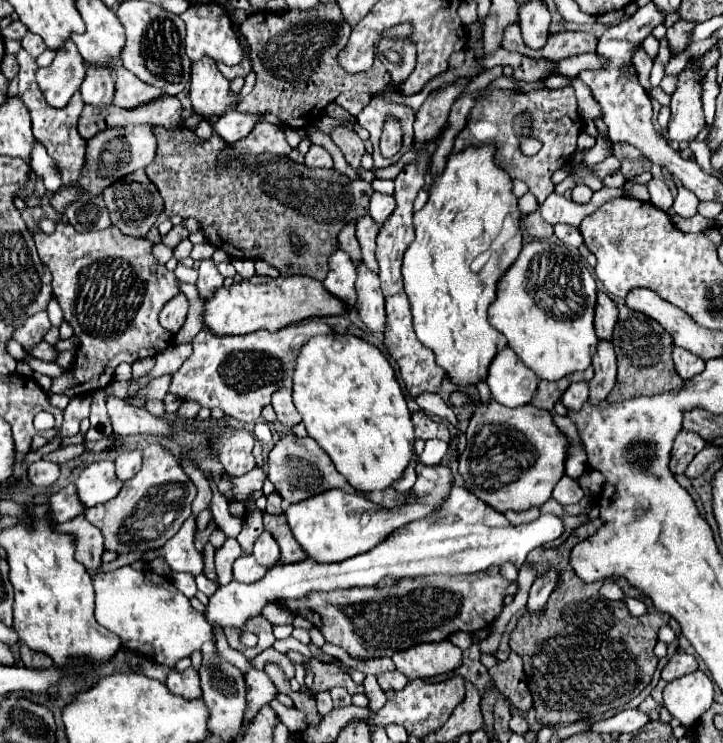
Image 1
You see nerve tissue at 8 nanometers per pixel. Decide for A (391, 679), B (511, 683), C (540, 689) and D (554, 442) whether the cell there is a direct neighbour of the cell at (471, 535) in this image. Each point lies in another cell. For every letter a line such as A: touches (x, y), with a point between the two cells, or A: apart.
A: apart
B: apart
C: touches (534, 548)
D: touches (482, 500)

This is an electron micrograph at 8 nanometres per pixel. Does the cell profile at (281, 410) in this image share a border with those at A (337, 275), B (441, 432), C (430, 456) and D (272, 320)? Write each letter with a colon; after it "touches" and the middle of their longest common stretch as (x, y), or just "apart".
A: apart
B: apart
C: apart
D: apart

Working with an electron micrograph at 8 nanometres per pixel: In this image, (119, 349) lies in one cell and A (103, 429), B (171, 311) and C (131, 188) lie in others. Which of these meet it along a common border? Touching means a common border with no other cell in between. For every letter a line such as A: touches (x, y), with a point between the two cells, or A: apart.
A: touches (96, 389)
B: touches (159, 313)
C: touches (126, 234)

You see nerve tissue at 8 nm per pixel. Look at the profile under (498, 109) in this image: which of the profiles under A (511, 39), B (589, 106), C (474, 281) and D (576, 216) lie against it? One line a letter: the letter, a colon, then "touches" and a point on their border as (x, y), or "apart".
A: apart
B: touches (576, 103)
C: touches (494, 157)
D: touches (546, 198)

